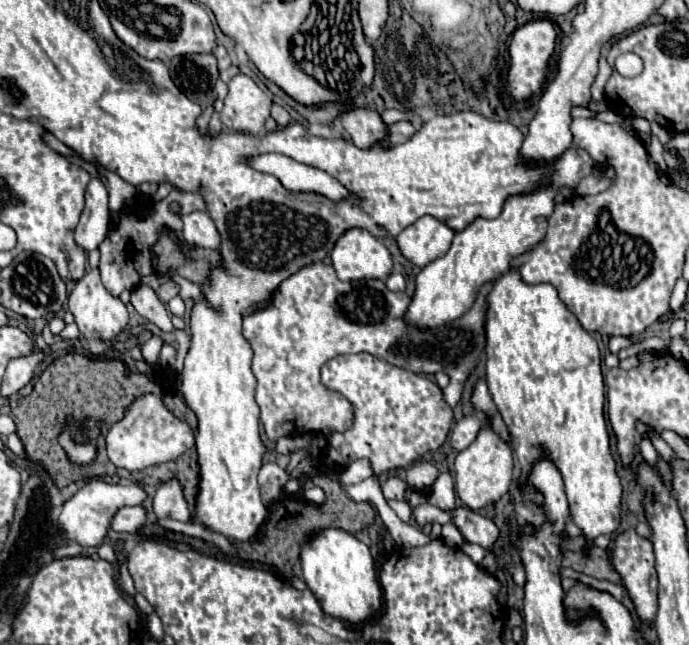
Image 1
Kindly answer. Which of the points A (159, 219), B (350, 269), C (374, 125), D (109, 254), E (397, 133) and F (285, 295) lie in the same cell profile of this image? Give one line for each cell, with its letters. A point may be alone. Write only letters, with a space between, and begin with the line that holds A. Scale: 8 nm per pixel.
A D
B
C
E
F

